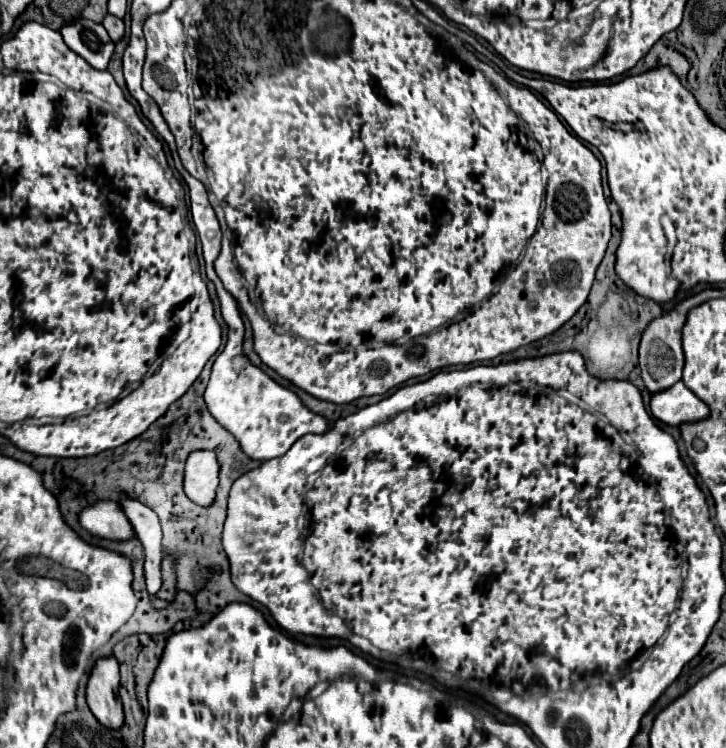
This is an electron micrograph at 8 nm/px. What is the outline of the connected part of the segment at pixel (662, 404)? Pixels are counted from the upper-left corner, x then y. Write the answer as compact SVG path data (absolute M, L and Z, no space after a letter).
M676 382L670 390L652 396L650 410L660 422L668 426L682 426L684 422L698 422L710 416L710 408L682 382Z

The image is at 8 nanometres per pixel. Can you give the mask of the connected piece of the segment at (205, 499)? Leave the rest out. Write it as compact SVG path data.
M198 450L192 452L186 460L186 476L184 476L184 492L186 496L200 504L214 504L216 488L218 488L218 460L214 452Z

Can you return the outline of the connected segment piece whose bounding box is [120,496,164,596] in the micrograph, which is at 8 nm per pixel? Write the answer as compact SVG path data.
M122 496L122 508L126 518L130 520L130 524L134 526L134 532L138 532L138 538L144 546L144 554L146 554L146 562L144 562L144 574L146 574L146 590L150 596L154 596L160 588L162 588L162 556L164 556L164 548L162 548L162 528L160 528L160 520L156 516L154 510L150 510L148 506L130 500L126 496Z

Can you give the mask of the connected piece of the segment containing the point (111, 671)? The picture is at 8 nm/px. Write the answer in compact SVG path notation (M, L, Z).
M114 656L98 660L88 680L86 700L92 714L106 728L124 726L124 708L118 698L118 686L120 686L120 674Z

